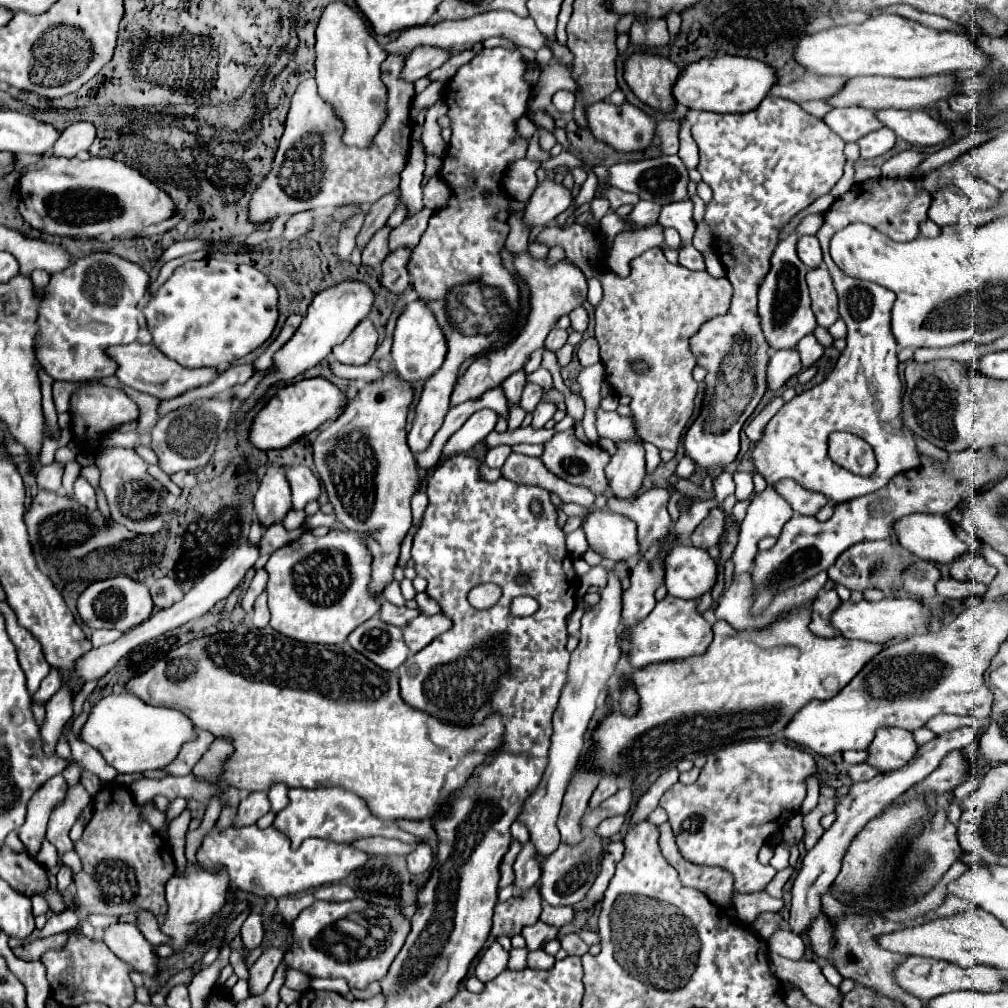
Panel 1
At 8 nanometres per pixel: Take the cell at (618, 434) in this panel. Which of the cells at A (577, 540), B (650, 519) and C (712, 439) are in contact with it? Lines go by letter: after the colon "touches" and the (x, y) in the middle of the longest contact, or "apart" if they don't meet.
A: apart
B: apart
C: apart

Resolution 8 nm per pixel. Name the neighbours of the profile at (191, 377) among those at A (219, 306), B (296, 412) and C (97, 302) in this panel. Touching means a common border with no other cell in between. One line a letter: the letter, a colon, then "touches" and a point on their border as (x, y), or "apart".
A: touches (184, 365)
B: apart
C: touches (112, 357)

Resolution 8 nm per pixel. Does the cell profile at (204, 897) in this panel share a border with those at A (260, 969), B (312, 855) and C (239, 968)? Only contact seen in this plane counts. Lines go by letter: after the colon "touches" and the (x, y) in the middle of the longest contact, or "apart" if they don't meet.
A: apart
B: touches (216, 870)
C: apart

